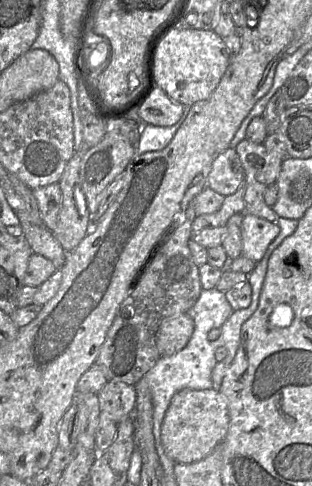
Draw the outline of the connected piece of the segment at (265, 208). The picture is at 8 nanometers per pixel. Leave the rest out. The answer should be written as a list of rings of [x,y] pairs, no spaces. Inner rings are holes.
[[[243,139],[235,148],[244,175],[245,213],[276,223],[279,216],[264,201],[268,186],[275,184],[283,159],[270,153],[263,144]]]

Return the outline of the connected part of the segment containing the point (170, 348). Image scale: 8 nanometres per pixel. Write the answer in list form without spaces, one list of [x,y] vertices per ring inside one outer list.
[[[183,313],[165,318],[156,333],[156,346],[160,356],[171,356],[181,351],[194,331],[194,321]]]

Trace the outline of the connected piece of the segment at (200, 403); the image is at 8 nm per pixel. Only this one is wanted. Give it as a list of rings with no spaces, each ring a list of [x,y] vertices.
[[[182,389],[176,392],[161,426],[161,443],[166,455],[175,463],[199,461],[223,442],[229,428],[226,400],[215,389]]]

